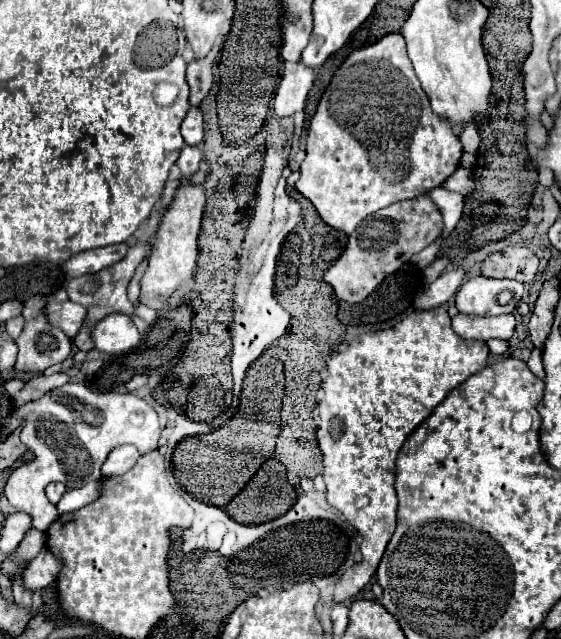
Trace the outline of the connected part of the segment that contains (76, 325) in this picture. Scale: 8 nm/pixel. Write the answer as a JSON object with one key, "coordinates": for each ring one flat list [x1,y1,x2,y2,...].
{"coordinates":[[66,300,66,302,48,302,46,308,44,308,44,316,48,318,48,322,54,326,54,328,60,328,68,338,74,338,80,328,82,328,82,322,84,322,84,306,72,302,72,300]]}

